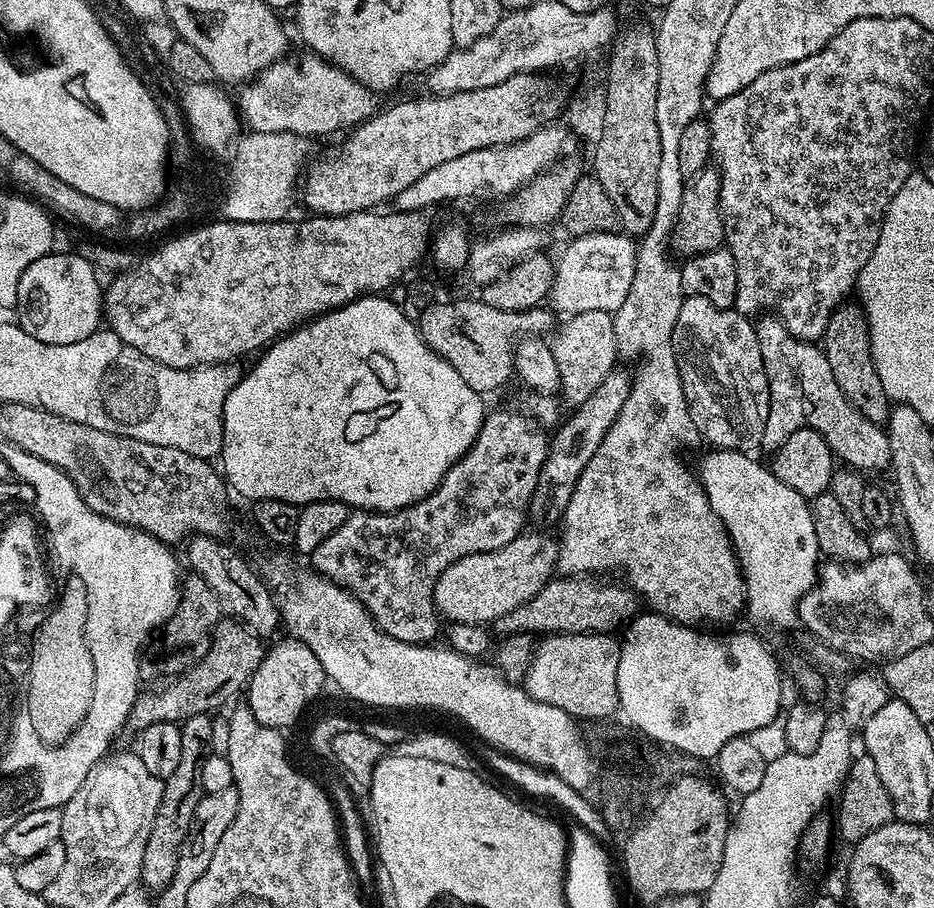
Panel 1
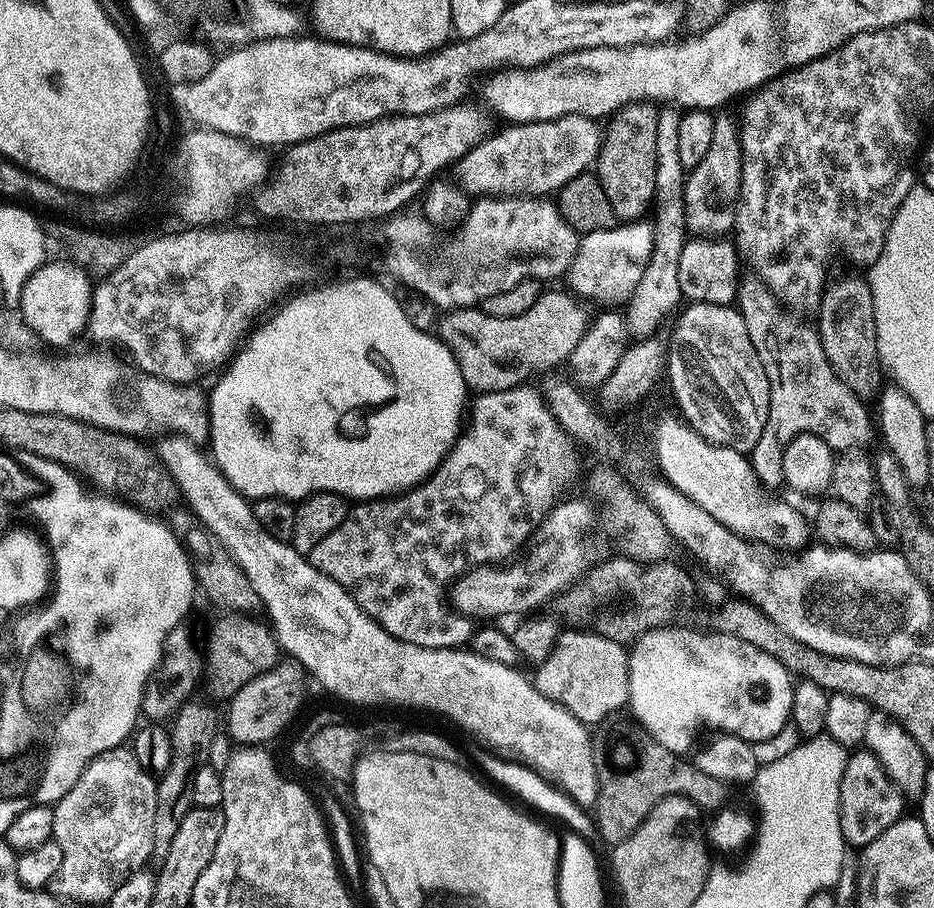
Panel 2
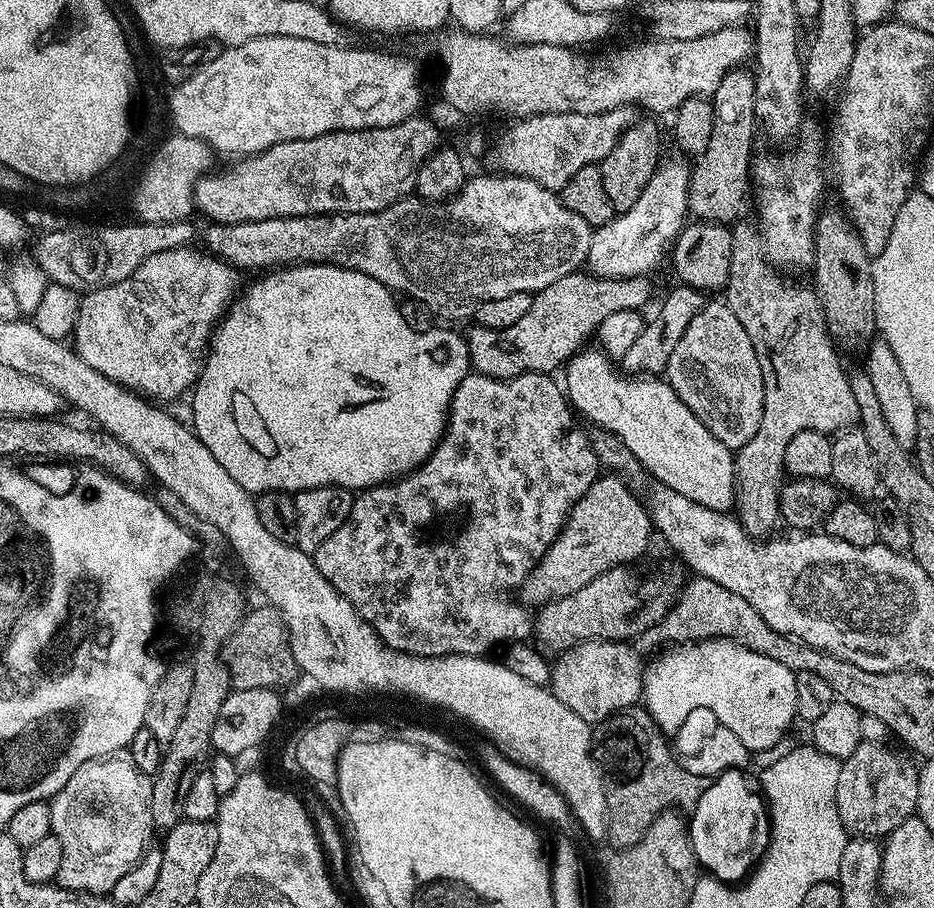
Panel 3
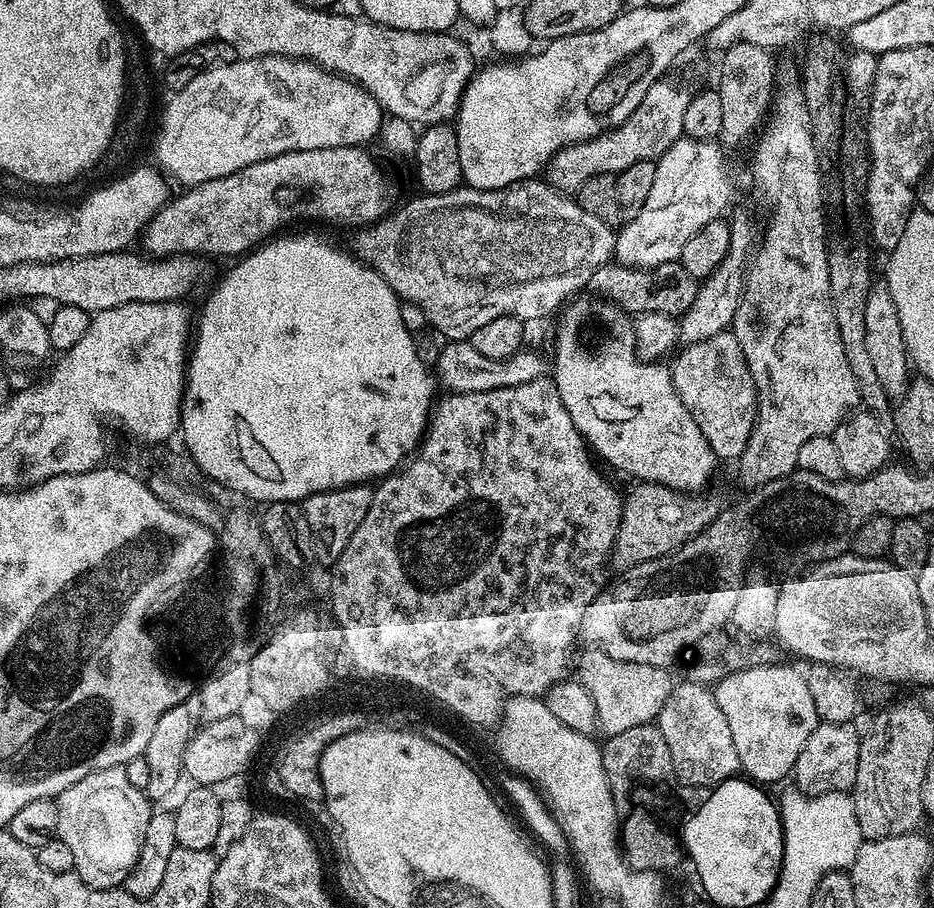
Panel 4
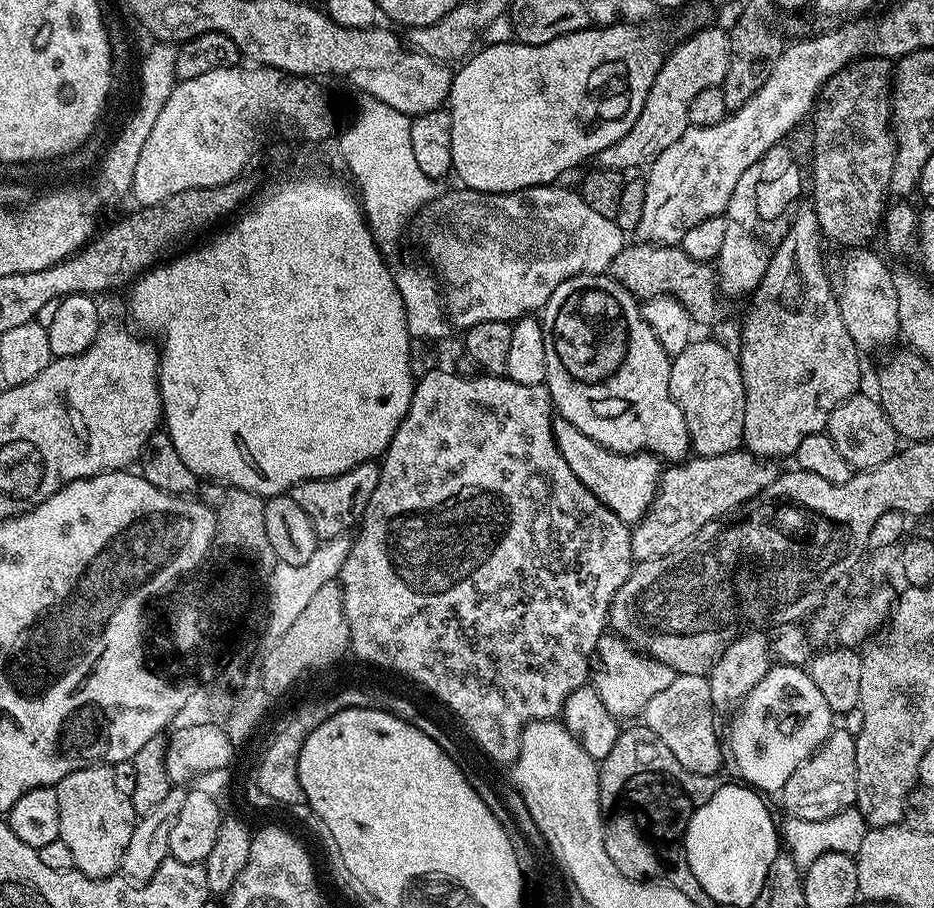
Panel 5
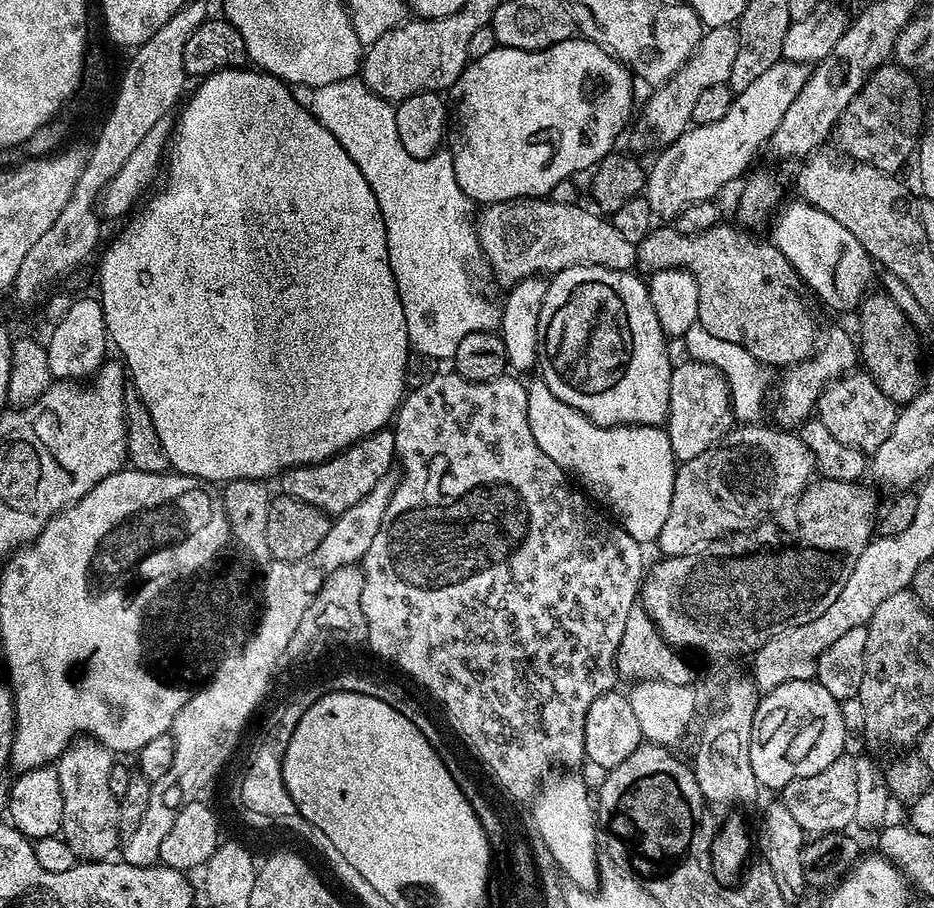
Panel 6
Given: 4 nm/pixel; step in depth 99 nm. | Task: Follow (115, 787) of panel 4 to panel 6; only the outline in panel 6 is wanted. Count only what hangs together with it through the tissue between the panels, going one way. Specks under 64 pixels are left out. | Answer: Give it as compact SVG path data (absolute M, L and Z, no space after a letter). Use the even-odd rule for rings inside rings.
M80 738L68 745L54 767L62 786L62 826L60 832L74 854L84 862L103 860L122 844L120 801L110 790L114 754L91 738Z

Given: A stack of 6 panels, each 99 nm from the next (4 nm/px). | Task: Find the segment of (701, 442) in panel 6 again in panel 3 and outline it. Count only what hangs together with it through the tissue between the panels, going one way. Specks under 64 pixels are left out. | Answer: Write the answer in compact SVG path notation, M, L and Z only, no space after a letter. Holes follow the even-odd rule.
M727 310L710 317L700 332L695 332L690 336L692 356L686 357L680 372L670 377L672 388L718 442L733 450L742 449L758 434L764 413L764 383L758 354L754 354L742 322Z

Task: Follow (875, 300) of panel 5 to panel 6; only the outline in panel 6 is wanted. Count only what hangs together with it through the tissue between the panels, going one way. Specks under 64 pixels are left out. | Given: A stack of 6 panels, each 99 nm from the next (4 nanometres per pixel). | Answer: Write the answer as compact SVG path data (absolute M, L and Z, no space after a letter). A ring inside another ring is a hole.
M797 202L789 208L781 207L775 220L771 225L771 243L787 258L801 281L807 287L808 284L812 287L813 294L826 307L833 308L836 312L855 313L861 300L869 295L873 287L874 261L862 242L858 242L858 238L854 238L854 234L850 234L850 230L846 230L842 222L834 222L830 214L818 210L812 204Z

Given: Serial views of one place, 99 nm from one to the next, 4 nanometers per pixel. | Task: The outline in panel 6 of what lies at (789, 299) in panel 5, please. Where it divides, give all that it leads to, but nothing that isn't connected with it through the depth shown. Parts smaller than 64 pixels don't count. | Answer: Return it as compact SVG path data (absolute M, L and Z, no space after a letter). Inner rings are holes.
M840 328L823 333L818 347L808 359L783 369L780 380L780 397L776 400L775 423L785 430L795 429L815 413L816 404L825 388L842 376L848 375L858 364L858 344Z

